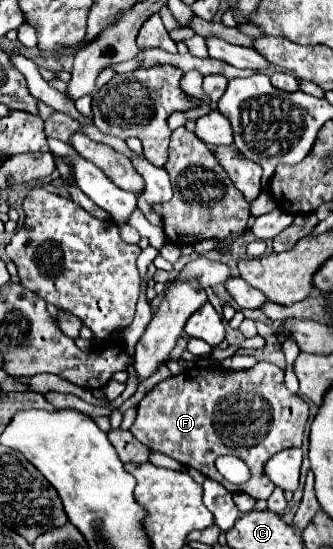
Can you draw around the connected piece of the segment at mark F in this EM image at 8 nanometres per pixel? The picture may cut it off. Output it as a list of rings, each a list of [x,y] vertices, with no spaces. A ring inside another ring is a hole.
[[[259,362],[257,366],[241,372],[227,370],[223,366],[187,368],[181,374],[159,382],[153,390],[145,394],[145,398],[139,402],[139,412],[131,426],[131,434],[149,450],[163,452],[173,460],[181,462],[183,466],[199,470],[203,476],[221,482],[229,492],[245,492],[255,500],[267,500],[273,494],[275,484],[265,476],[265,464],[273,454],[301,446],[307,418],[309,418],[309,406],[301,396],[291,394],[287,390],[283,382],[283,370],[275,364]],[[223,454],[241,458],[249,466],[251,478],[243,484],[227,482],[215,468],[217,456]]]

